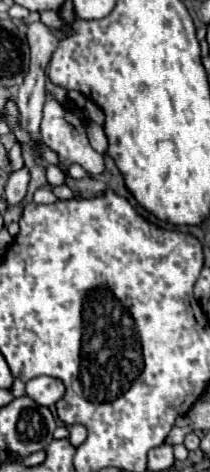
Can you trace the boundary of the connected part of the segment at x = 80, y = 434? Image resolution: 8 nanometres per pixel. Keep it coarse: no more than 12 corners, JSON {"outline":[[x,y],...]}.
{"outline":[[79,424],[69,426],[69,442],[75,448],[87,438],[87,430]]}

